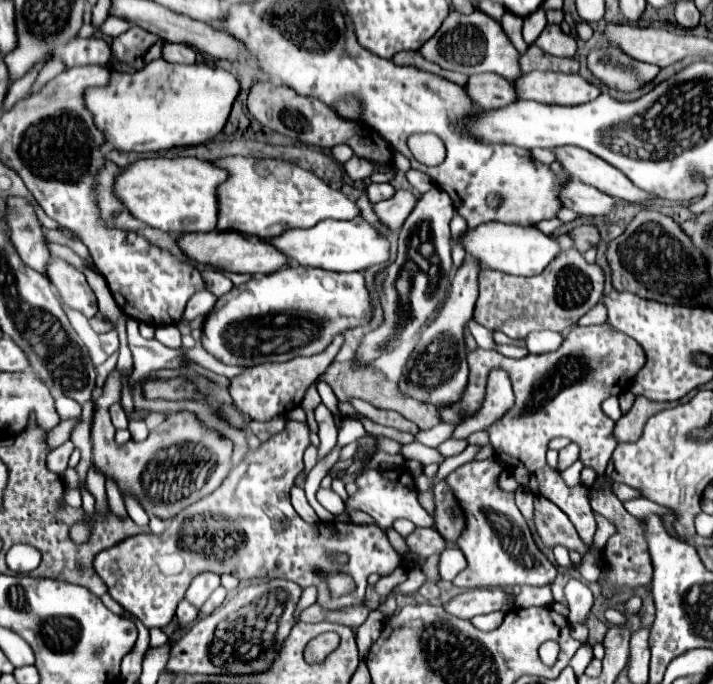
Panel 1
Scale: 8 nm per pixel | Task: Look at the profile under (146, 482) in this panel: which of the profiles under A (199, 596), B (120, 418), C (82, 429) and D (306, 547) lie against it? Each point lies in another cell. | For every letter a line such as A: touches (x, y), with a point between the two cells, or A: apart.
A: apart
B: touches (110, 415)
C: touches (90, 430)
D: touches (179, 512)

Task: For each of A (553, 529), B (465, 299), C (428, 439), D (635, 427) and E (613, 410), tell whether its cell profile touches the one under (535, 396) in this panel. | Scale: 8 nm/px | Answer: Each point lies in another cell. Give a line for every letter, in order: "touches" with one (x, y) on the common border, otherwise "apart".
A: touches (568, 520)
B: touches (464, 387)
C: touches (449, 423)
D: touches (614, 433)
E: touches (603, 410)

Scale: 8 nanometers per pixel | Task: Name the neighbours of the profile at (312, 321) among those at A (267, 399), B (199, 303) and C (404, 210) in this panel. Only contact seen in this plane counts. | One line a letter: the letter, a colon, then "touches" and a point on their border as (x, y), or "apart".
A: touches (293, 357)
B: touches (211, 308)
C: apart

